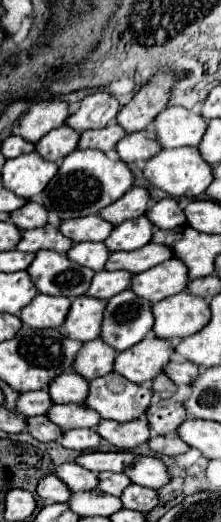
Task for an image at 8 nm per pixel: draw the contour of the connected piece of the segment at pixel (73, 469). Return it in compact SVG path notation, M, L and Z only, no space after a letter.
M68 462L68 464L60 464L56 466L54 472L60 480L64 480L64 484L68 486L70 492L82 492L82 490L94 490L98 486L98 476L82 466L78 466L76 462Z

